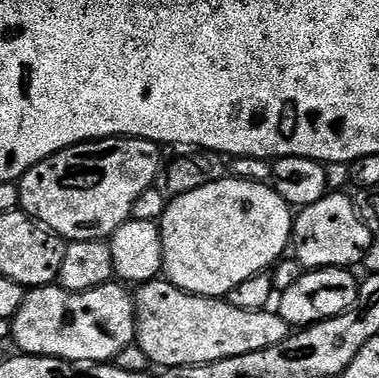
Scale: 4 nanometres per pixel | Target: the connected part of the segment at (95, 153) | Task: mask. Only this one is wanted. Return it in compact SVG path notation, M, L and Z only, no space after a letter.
M128 137L98 139L63 149L49 159L37 163L26 175L21 176L20 210L66 241L78 243L92 239L108 240L115 233L115 229L119 229L119 225L131 218L139 193L156 184L157 173L163 166L161 151L162 148L149 139Z

